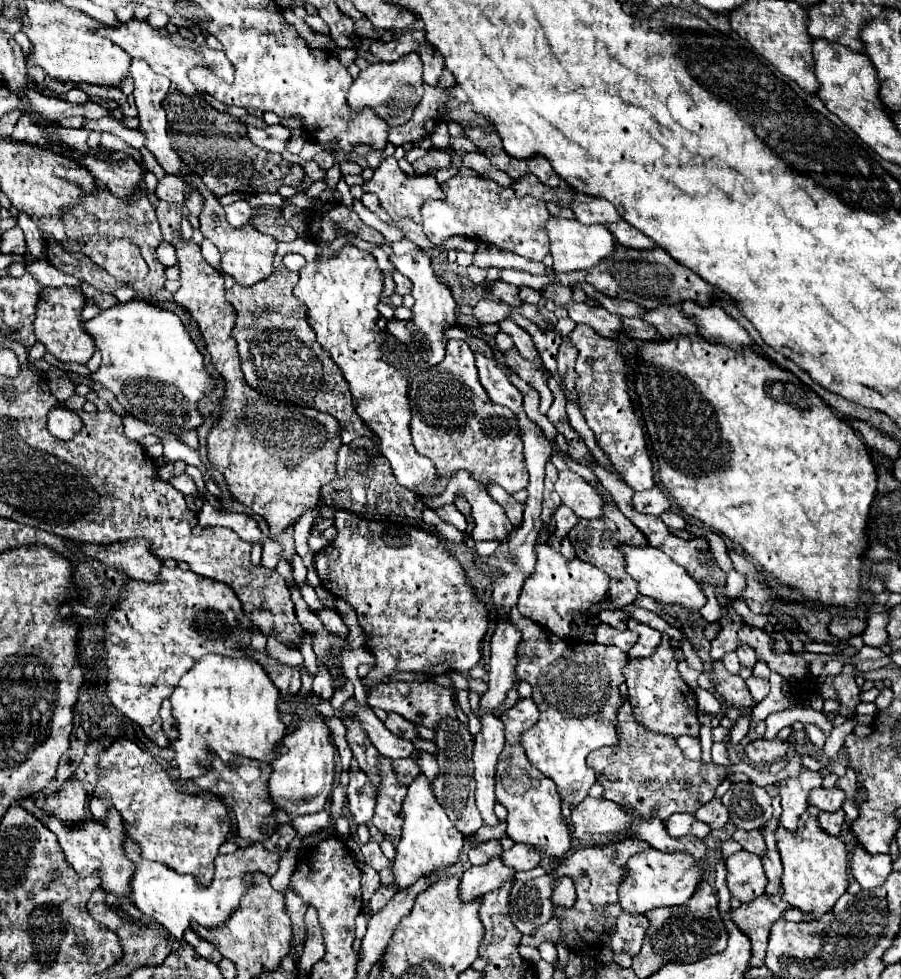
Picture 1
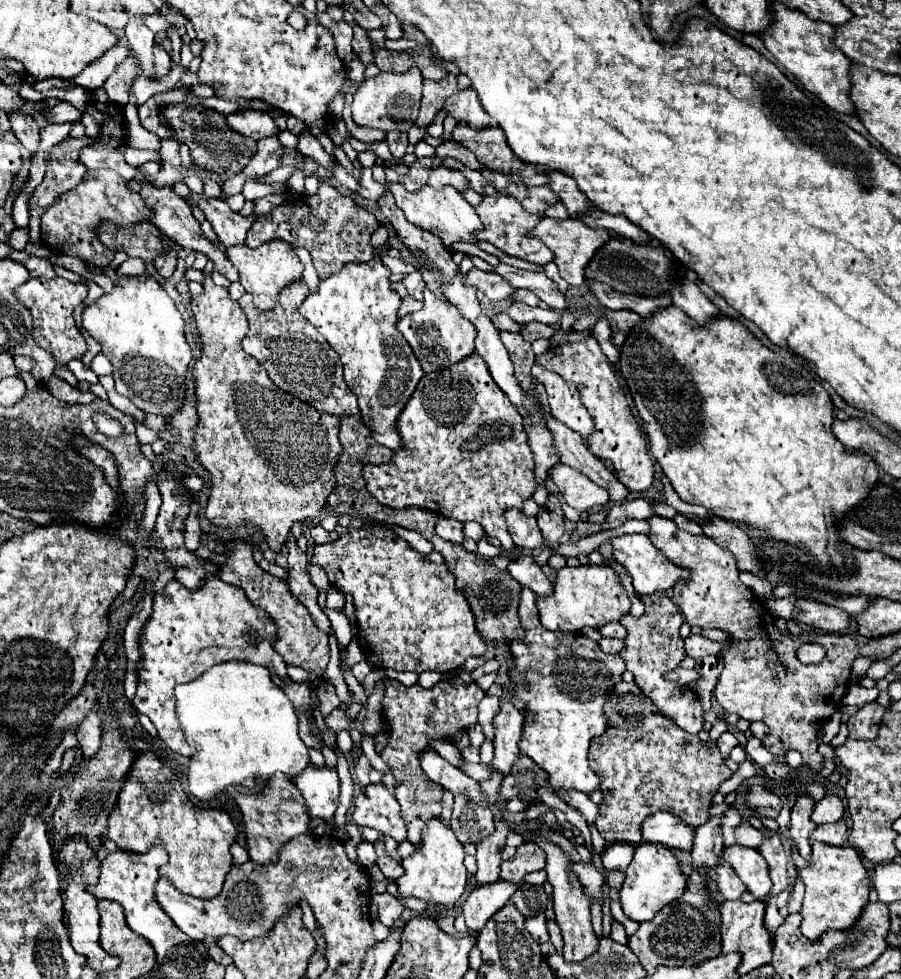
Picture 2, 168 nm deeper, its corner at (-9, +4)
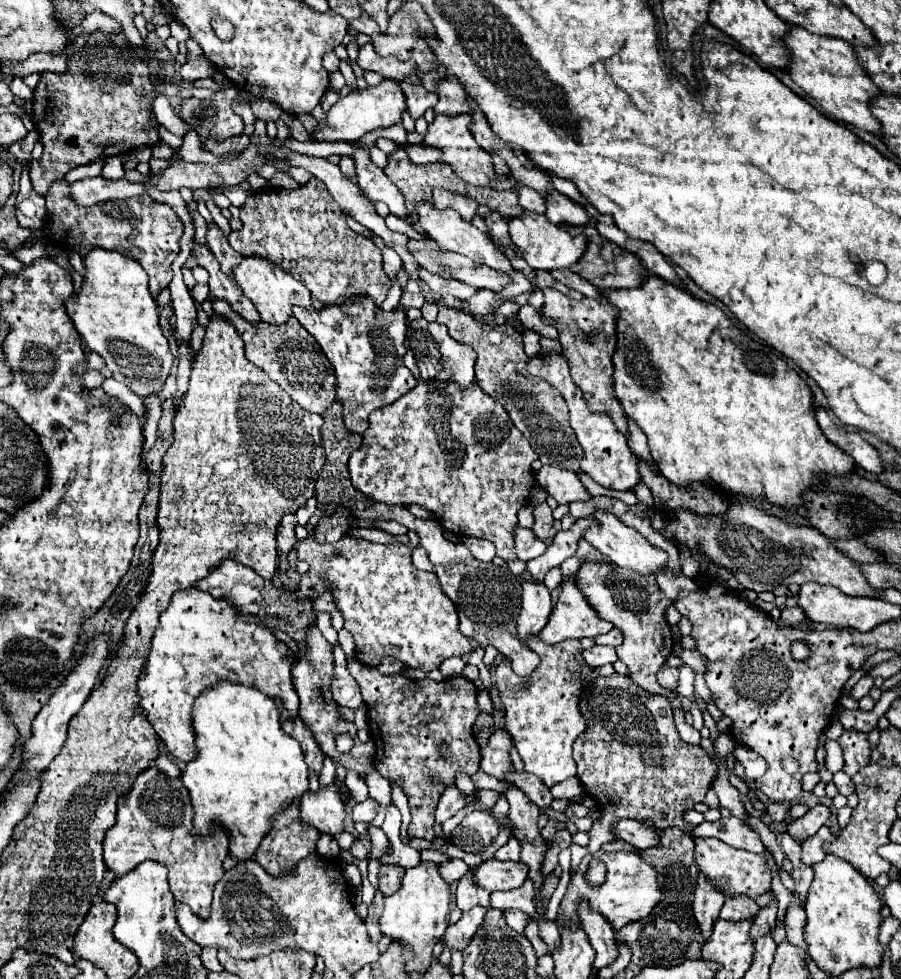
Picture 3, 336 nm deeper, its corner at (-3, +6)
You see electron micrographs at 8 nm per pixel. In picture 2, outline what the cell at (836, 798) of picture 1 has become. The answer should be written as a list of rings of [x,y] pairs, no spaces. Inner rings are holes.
[[[825,794],[815,806],[811,820],[815,824],[825,824],[825,822],[837,822],[845,814],[845,806],[837,794]]]

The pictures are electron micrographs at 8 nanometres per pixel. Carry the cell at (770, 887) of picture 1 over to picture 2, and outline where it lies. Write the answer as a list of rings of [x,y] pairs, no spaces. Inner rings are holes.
[[[781,892],[781,896],[771,896],[767,900],[767,914],[765,914],[765,922],[767,926],[775,932],[779,928],[779,924],[783,924],[783,920],[787,918],[787,892]]]

